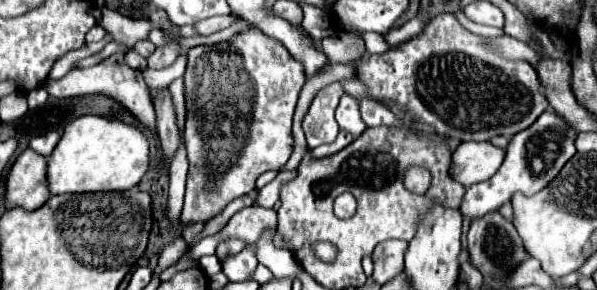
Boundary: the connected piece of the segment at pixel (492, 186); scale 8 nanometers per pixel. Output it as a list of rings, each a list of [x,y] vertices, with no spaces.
[[[547,109],[531,127],[527,127],[525,131],[521,131],[511,139],[503,165],[489,181],[481,181],[467,187],[461,203],[461,211],[469,219],[477,219],[489,211],[497,211],[503,203],[507,203],[513,197],[515,191],[521,191],[525,195],[533,195],[541,191],[561,171],[561,167],[575,155],[575,137],[577,131],[565,119],[561,119],[553,109]]]

